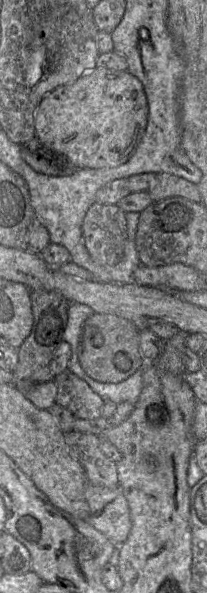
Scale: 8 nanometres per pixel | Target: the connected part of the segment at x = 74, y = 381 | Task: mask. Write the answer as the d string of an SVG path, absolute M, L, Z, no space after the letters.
M67 369L56 375L54 381L57 387L56 404L68 409L75 418L101 417L104 401L87 382Z

